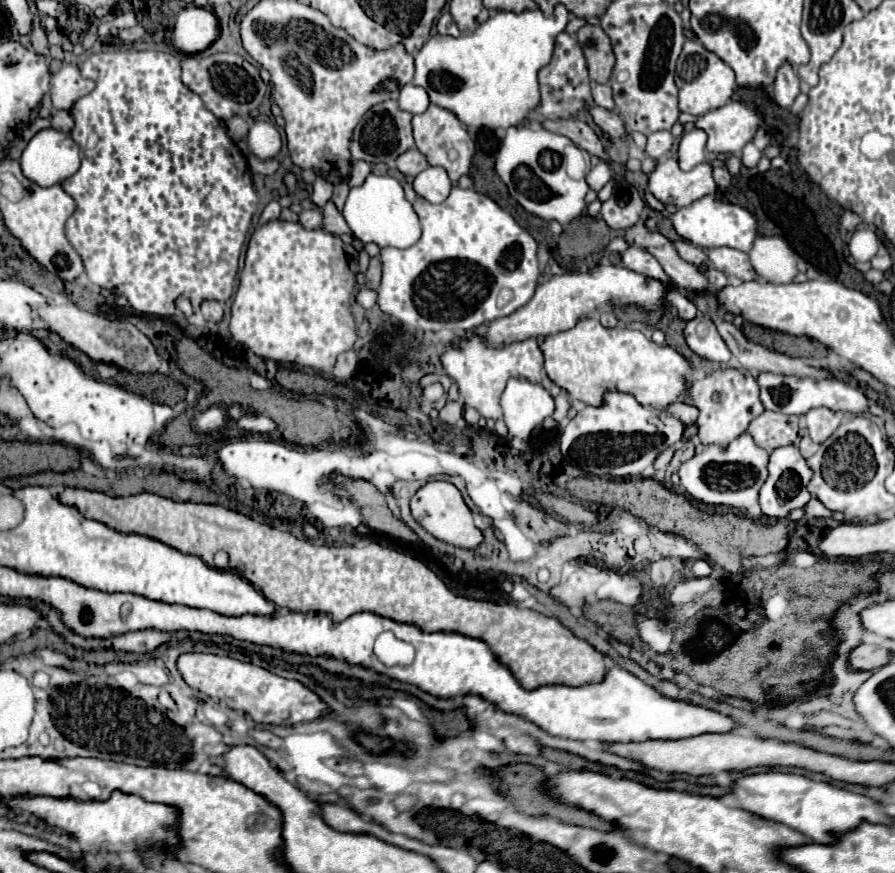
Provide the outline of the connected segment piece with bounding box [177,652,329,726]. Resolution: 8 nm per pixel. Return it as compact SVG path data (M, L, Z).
M185 652L177 658L177 670L191 688L207 696L223 700L233 710L243 710L259 724L295 726L301 722L319 720L323 714L329 712L329 706L311 688L307 688L299 680L281 678L265 668L235 660L231 656Z

